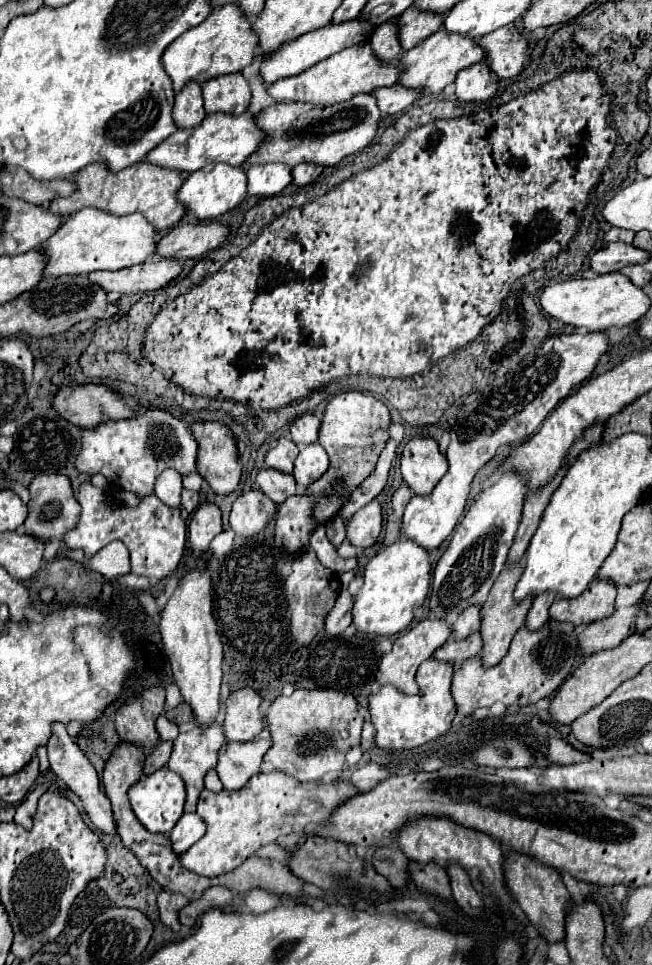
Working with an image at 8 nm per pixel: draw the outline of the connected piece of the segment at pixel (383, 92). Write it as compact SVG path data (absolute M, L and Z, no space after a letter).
M401 86L375 88L375 92L371 92L371 94L377 98L377 104L379 104L379 110L383 116L397 114L397 112L409 108L419 98L419 92L409 90L409 88L401 88Z

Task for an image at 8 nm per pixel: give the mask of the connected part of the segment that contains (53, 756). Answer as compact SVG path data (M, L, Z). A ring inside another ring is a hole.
M51 724L51 738L47 742L47 750L49 750L49 764L51 764L51 770L55 772L55 776L59 780L63 780L67 784L67 788L71 792L75 792L81 802L83 802L83 808L89 816L89 820L105 834L109 836L117 836L117 826L115 826L115 818L113 818L113 812L111 812L111 804L109 804L109 798L105 796L105 792L99 788L99 776L93 768L93 764L87 760L87 756L81 752L81 748L71 740L69 732L67 732L67 726L65 724Z

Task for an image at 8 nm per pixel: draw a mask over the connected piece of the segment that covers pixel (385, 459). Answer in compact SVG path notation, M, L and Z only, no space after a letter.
M389 438L389 442L385 444L385 448L383 448L383 452L381 452L381 456L379 456L379 462L377 462L373 474L371 474L367 480L363 480L363 484L353 492L351 500L343 506L341 516L349 518L349 516L355 514L361 506L369 504L369 502L383 490L383 486L385 486L385 482L387 482L387 474L389 474L391 462L393 462L393 458L395 458L395 454L397 454L397 448L399 448L399 442L395 442L393 438Z

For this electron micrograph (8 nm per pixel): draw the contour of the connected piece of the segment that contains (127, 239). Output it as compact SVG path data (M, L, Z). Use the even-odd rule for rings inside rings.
M83 208L65 218L59 230L45 240L37 252L41 252L47 262L43 278L55 278L65 274L89 274L95 270L121 270L145 262L155 252L157 230L145 220L143 214L113 216L97 208Z

